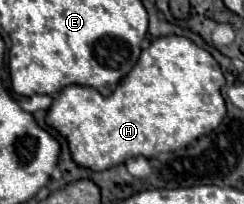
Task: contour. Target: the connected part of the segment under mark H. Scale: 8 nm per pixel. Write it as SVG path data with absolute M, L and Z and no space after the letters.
M164 36L154 40L136 62L134 70L122 78L114 94L102 96L96 90L84 86L66 86L54 96L54 102L46 114L46 124L62 134L68 142L72 160L88 170L108 170L124 164L128 158L156 158L162 152L172 152L194 142L198 136L212 132L226 116L226 104L220 94L224 76L218 62L192 40L182 36Z

